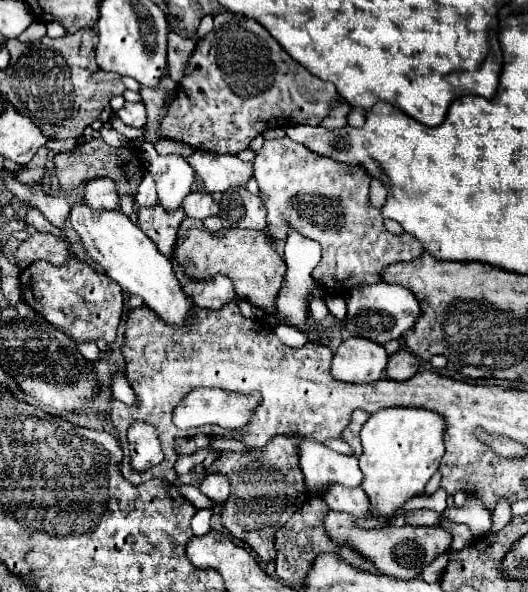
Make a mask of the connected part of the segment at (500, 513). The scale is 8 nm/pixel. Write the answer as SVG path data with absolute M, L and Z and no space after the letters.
M500 500L496 510L492 512L492 532L502 530L504 526L508 526L512 514L510 514L510 504L506 500Z

